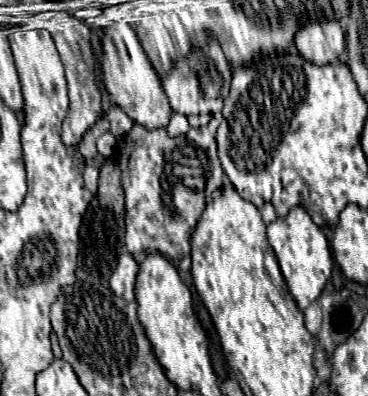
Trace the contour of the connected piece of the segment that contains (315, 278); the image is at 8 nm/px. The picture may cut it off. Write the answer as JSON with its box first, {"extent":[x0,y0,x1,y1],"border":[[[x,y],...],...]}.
{"extent":[268,206,332,310],"border":[[[296,206],[290,210],[286,218],[278,218],[276,222],[268,224],[268,242],[274,248],[276,260],[280,264],[280,272],[288,284],[292,298],[296,300],[298,308],[304,310],[308,304],[312,304],[320,296],[332,272],[332,254],[330,254],[326,236],[312,222],[308,212]]]}

